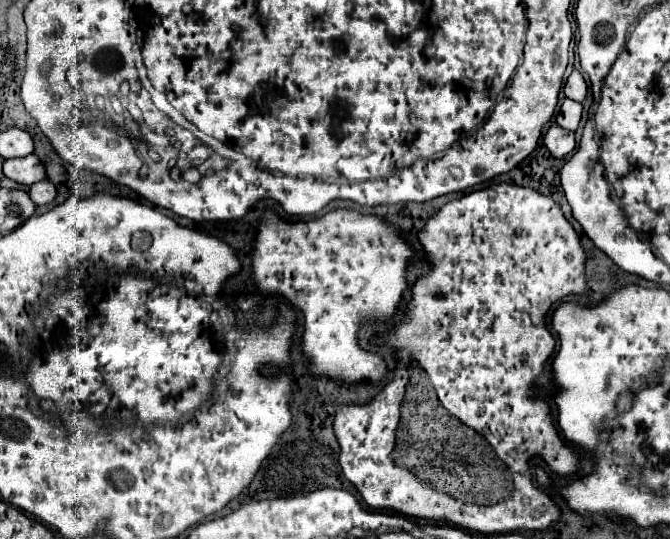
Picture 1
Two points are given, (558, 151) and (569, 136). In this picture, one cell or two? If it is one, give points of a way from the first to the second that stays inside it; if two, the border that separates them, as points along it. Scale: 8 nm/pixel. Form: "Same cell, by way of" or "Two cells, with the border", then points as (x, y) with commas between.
Same cell, by way of (564, 144)

